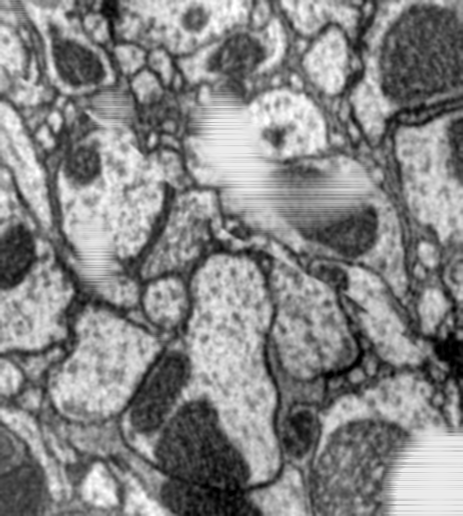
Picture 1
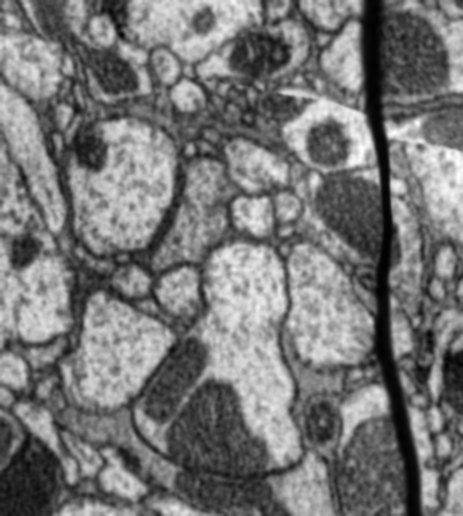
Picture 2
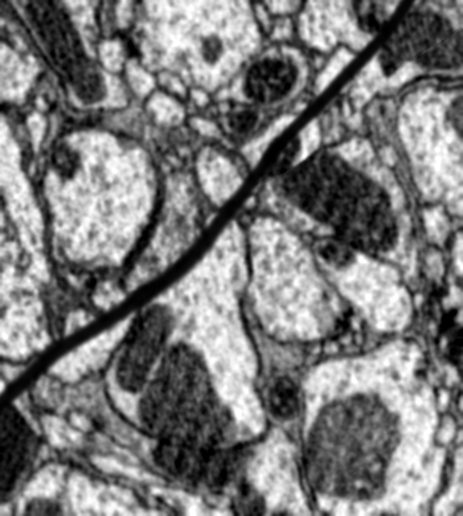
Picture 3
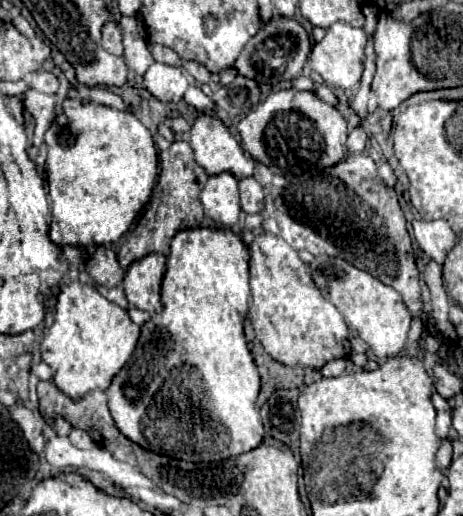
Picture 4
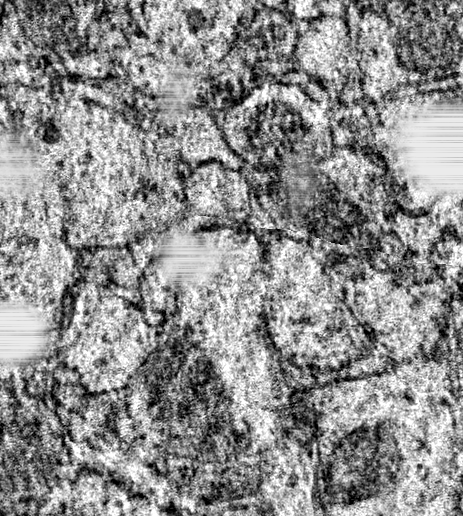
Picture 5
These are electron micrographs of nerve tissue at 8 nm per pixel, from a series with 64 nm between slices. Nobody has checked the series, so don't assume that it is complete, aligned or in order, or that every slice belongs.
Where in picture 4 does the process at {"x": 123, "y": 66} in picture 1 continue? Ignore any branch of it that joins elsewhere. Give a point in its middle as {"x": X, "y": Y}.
{"x": 135, "y": 50}

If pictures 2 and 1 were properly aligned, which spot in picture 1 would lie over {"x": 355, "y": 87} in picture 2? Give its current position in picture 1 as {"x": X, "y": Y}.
{"x": 332, "y": 85}

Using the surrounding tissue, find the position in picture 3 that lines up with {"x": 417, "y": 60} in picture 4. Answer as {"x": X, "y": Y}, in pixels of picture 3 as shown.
{"x": 395, "y": 59}

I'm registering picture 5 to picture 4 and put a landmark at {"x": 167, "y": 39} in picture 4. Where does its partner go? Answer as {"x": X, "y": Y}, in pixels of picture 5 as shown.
{"x": 151, "y": 36}

